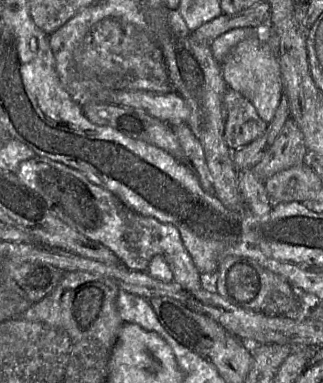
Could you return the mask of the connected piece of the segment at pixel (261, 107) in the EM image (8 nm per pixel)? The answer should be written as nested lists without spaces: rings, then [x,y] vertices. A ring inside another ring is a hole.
[[[261,24],[255,34],[238,43],[221,63],[221,69],[226,87],[247,98],[260,118],[269,124],[275,115],[283,87],[278,58],[262,39],[264,30],[269,30],[267,24]]]

